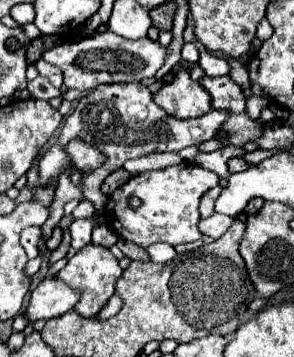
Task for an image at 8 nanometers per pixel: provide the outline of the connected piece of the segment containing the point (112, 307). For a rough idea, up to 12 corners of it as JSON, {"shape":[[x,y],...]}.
{"shape":[[117,295],[109,299],[97,317],[107,319],[117,313],[121,299]]}

